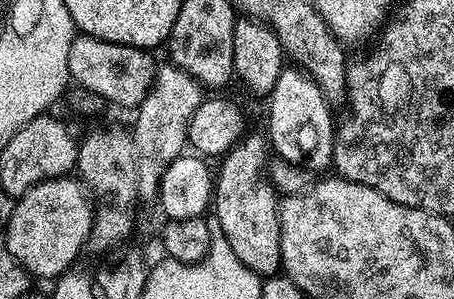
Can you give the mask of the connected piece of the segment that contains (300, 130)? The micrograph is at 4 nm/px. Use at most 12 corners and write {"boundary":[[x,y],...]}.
{"boundary":[[296,66],[279,73],[267,138],[314,173],[333,161],[326,92]]}

